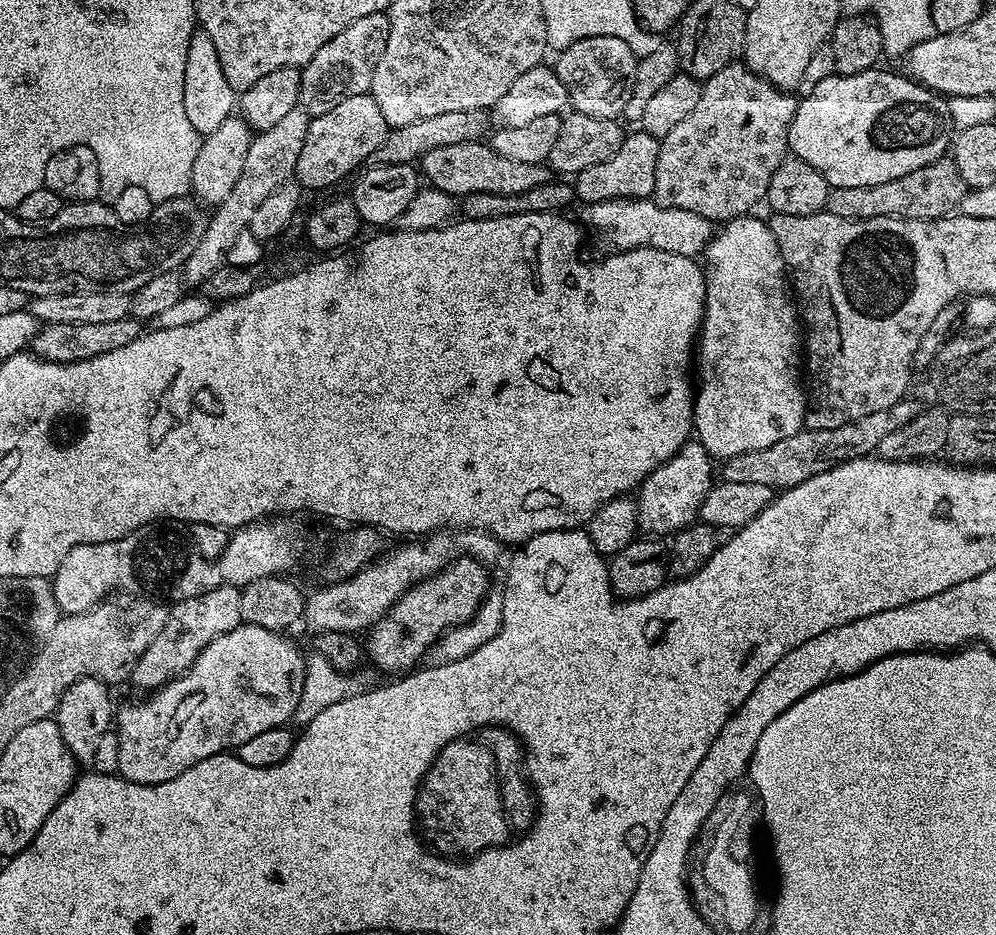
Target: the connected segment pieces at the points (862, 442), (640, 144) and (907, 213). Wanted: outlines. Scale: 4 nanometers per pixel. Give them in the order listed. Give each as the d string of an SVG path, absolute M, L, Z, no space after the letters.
M905 398L886 410L877 410L874 414L866 414L866 418L858 418L858 422L846 422L846 426L834 426L826 430L805 426L798 434L790 434L790 438L782 438L782 442L774 442L774 446L750 450L747 454L738 454L723 461L723 479L730 482L754 482L774 490L793 488L806 482L806 478L814 478L814 474L822 474L848 460L857 460L860 456L873 455L887 436L906 426L906 422L914 419L921 410L922 404Z
M641 130L629 131L622 146L606 162L595 163L574 176L576 200L581 205L607 200L647 200L654 190L660 140Z
M951 155L939 156L926 166L918 166L918 170L910 170L910 174L902 174L902 178L890 178L890 182L878 182L878 186L838 186L828 189L828 206L826 211L838 214L840 218L886 218L897 216L907 220L937 220L943 216L953 215L959 209L962 198L969 190L967 182L958 174L958 166L952 161Z

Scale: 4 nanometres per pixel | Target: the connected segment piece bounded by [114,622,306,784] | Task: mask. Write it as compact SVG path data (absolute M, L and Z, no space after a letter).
M241 622L234 630L214 638L214 642L210 642L210 646L206 646L206 650L202 650L202 654L198 654L198 658L188 667L184 675L177 676L169 684L163 684L161 688L145 695L148 697L141 704L124 704L121 708L119 705L114 712L114 724L118 729L116 737L118 738L119 775L135 784L170 782L174 778L178 778L178 774L182 774L182 770L190 770L190 766L194 766L206 758L231 753L233 750L240 748L244 742L249 742L250 738L257 737L258 734L265 733L266 730L285 727L295 717L298 698L302 698L304 662L306 659L305 653L303 651L300 653L299 646L294 641L287 640L288 638L285 633L275 632L274 630L262 630L262 626Z

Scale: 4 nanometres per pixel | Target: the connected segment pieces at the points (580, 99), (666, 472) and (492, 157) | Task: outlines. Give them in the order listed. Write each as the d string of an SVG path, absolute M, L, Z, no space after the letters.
M582 38L559 49L557 56L560 57L554 61L554 67L558 78L562 78L562 86L566 86L571 111L600 119L623 117L624 107L632 93L638 57L632 53L630 46L626 46L626 42L622 42L622 38Z
M689 442L680 447L674 458L662 462L658 470L651 472L638 489L636 504L641 529L653 537L668 538L681 532L688 524L697 523L700 508L706 502L706 494L710 494L714 483L712 464L714 457L706 450L706 446Z
M484 142L440 146L423 156L420 170L431 187L453 198L463 198L470 194L522 194L522 190L534 190L534 186L542 186L554 176L547 163L535 164L502 158L502 154Z

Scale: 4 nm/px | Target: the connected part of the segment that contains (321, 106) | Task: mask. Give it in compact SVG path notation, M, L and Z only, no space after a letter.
M383 12L366 14L366 18L358 18L358 22L350 22L342 34L330 38L314 58L305 64L301 71L301 92L299 107L308 113L309 117L326 114L326 110L334 110L338 102L346 102L346 98L363 96L372 87L374 78L374 66L378 66L378 58L382 58L382 50L386 50L386 38L390 38L390 22Z

